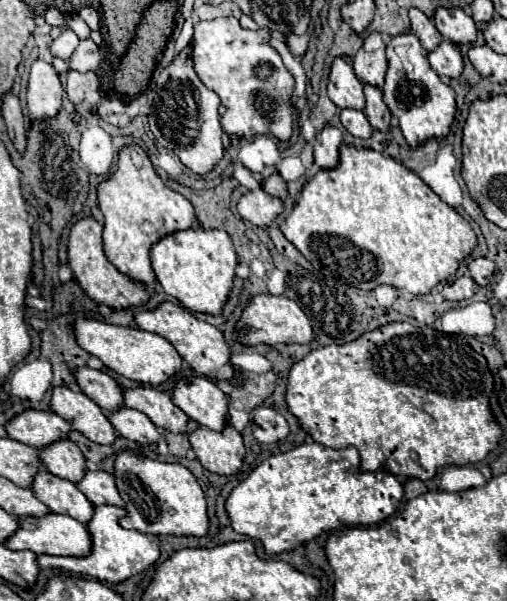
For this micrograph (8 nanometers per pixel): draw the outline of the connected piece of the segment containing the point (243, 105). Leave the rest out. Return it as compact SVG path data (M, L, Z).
M219 17L195 25L195 69L201 81L221 97L221 103L227 109L221 117L221 125L231 137L267 133L277 139L289 139L293 133L291 93L295 79L283 65L279 51L269 43L269 37L271 29L249 31L243 29L235 17Z

